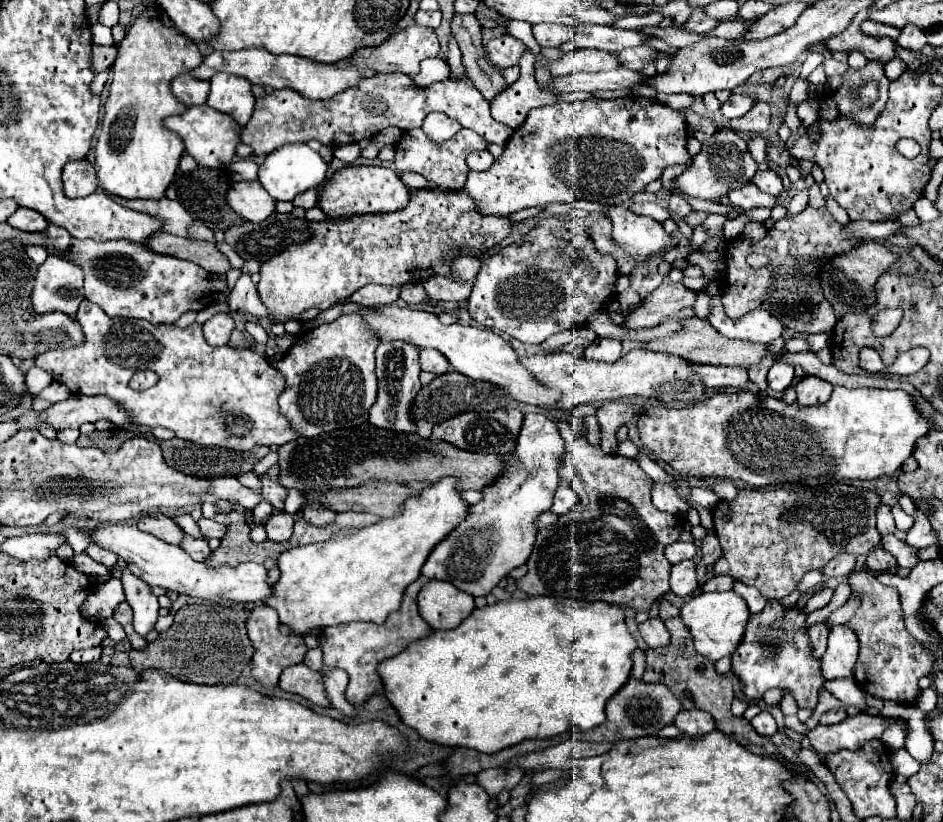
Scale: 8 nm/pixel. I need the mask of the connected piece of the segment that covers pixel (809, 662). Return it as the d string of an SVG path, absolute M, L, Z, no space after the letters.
M768 599L758 615L750 615L742 645L734 651L732 673L742 683L742 693L748 701L760 699L768 689L780 687L796 699L798 707L814 709L818 693L824 689L824 675L820 659L814 657L806 629L806 613L794 605L786 607L778 599Z

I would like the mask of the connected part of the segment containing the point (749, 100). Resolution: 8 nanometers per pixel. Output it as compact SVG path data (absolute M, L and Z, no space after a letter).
M732 93L730 99L722 105L722 115L726 119L738 119L738 117L744 117L752 107L756 105L756 99L748 93Z

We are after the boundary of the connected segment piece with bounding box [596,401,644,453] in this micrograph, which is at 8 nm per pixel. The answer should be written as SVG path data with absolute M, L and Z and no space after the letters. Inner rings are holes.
M620 401L604 403L596 411L596 417L598 417L600 427L602 427L602 449L606 453L616 453L618 429L642 413L644 413L644 409L640 405L628 405L628 403L620 403Z

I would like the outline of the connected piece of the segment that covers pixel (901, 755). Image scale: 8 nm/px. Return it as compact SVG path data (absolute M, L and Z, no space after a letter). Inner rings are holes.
M896 749L892 753L892 767L896 773L902 773L906 777L914 775L918 769L920 769L920 763L916 763L916 759L906 751L906 749Z

